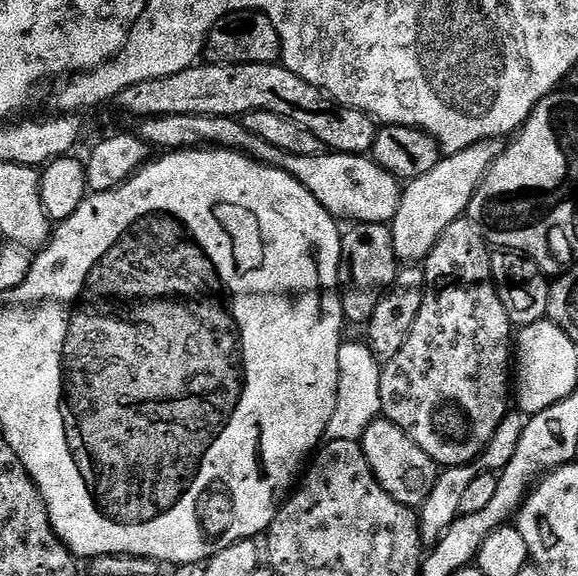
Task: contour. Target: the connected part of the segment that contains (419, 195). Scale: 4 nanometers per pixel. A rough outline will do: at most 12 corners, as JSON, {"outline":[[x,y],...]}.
{"outline":[[503,149],[444,154],[402,188],[389,223],[396,259],[426,260]]}

